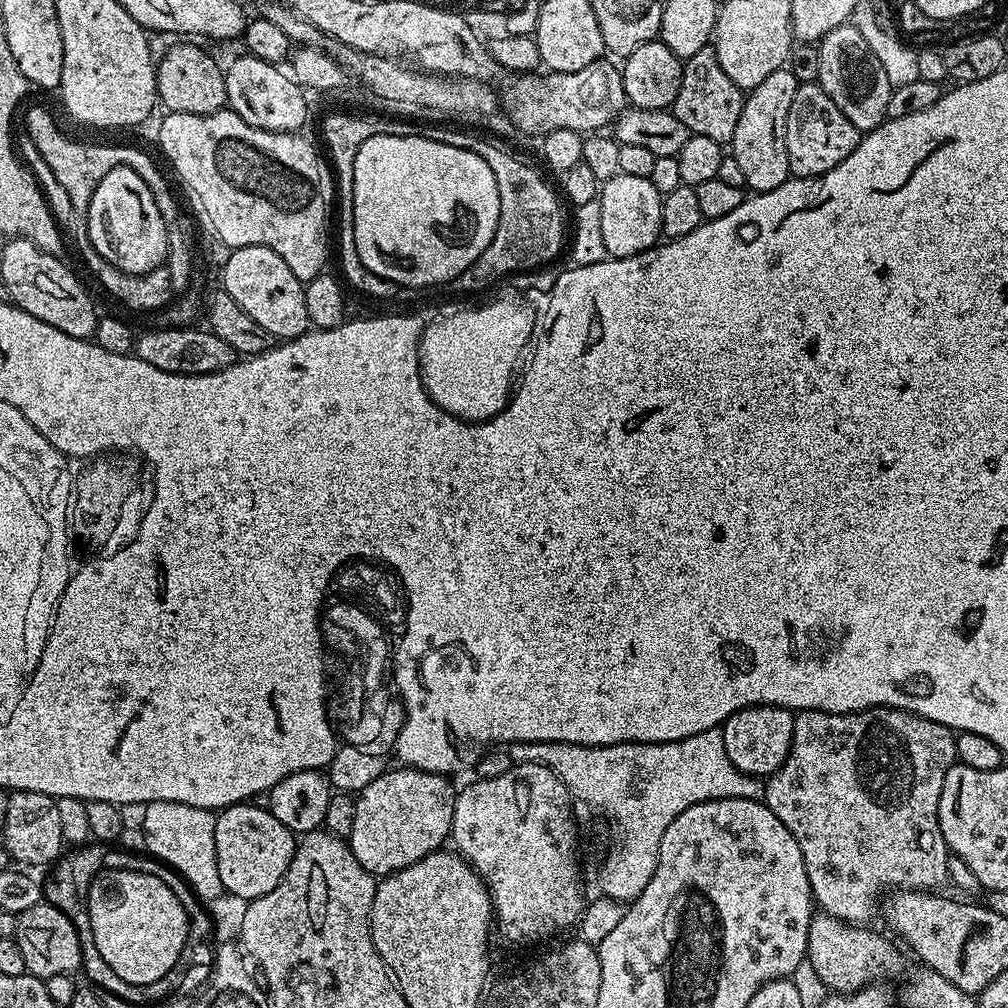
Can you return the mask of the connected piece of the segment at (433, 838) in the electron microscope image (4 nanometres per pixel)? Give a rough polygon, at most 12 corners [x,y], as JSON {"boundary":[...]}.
{"boundary":[[396,766],[355,797],[346,839],[371,876],[445,847],[447,776]]}

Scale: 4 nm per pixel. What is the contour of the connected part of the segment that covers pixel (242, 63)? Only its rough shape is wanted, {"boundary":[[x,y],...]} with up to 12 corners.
{"boundary":[[241,54],[227,107],[250,126],[299,133],[308,100],[283,67]]}

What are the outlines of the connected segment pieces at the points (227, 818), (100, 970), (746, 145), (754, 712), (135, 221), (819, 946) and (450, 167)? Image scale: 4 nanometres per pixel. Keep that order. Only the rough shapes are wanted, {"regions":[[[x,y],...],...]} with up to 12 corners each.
{"regions":[[[267,807],[216,817],[218,878],[240,902],[270,894],[297,837]],[[96,848],[61,855],[42,896],[78,934],[83,975],[120,998],[122,978],[102,962],[88,921],[88,882],[101,867]],[[787,67],[747,93],[730,155],[753,193],[790,179]],[[755,704],[722,725],[726,758],[757,778],[790,754],[792,709]],[[116,168],[86,213],[94,249],[130,274],[168,258],[166,222],[138,174]],[[811,920],[807,957],[829,991],[901,974],[901,952],[871,927]],[[366,138],[358,258],[404,288],[451,285],[490,246],[498,182],[478,154]]]}

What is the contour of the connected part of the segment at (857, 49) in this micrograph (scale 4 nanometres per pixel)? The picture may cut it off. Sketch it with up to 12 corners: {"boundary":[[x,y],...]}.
{"boundary":[[849,22],[818,42],[818,83],[863,134],[893,86]]}

